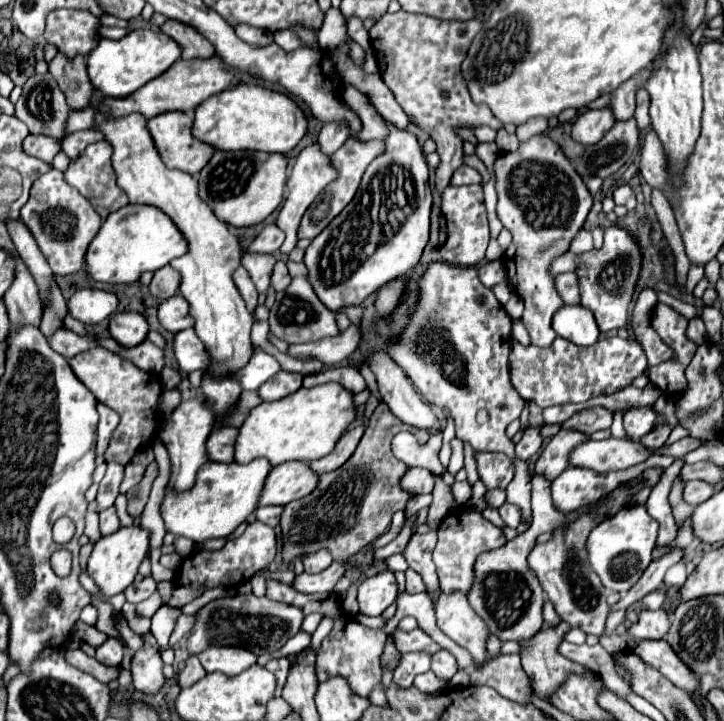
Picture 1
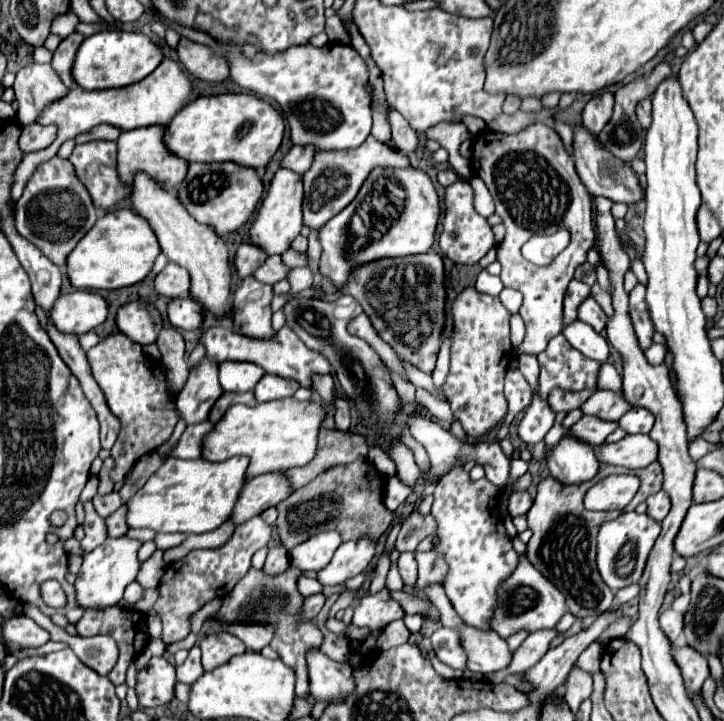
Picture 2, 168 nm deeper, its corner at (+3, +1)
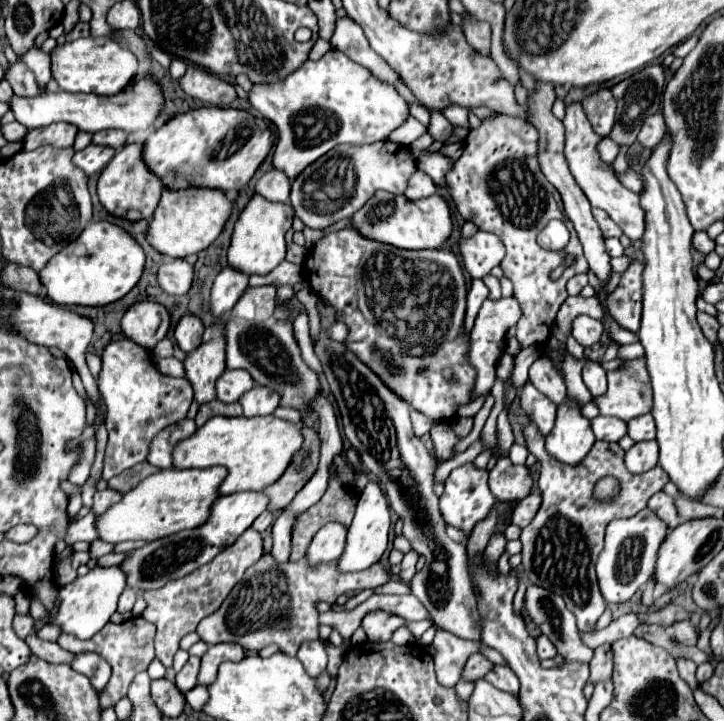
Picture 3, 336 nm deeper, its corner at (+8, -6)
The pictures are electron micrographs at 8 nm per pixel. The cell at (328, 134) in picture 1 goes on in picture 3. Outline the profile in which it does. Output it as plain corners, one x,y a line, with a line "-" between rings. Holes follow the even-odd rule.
270,169
256,183
256,193
264,195
268,201
288,201
290,179
280,169

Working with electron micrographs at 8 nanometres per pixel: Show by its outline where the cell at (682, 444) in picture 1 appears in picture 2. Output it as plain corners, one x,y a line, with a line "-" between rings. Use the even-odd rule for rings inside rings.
649,434
625,436
615,444
601,444
595,448
599,462
617,464
627,470
647,468
657,460
657,444
653,444

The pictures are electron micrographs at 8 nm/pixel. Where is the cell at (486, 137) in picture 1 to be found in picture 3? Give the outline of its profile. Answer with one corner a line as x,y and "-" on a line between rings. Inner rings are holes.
448,107
448,111
442,111
442,115
444,115
454,127
470,129
470,123
468,123
468,111
464,111
464,107

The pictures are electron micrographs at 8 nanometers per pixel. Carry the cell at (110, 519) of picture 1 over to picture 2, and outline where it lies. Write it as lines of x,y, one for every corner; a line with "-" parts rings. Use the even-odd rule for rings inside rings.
113,490
113,492
105,494
105,496
97,494
97,496
93,498
93,504
95,504
97,514
99,514
101,518
107,518
109,514
113,514
115,510
119,510
119,508
123,506
123,500
121,500
119,492
115,492
115,490

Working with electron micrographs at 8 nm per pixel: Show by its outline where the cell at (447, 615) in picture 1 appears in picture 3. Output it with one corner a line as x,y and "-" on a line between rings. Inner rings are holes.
494,665
486,675
484,675
486,681
490,681
494,687
502,689
502,691
510,691
510,693
518,693
518,679
516,679
516,673
512,669
508,669
506,665

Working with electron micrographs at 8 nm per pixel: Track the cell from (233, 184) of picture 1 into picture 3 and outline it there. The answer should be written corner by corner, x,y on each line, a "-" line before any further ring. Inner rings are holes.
208,187
168,189
164,191
156,207
156,213
150,221
148,241
162,255
168,255
172,259
200,253
210,243
214,243
218,235
224,231
224,225
232,215
232,207
234,207
234,201
228,199
222,189
208,189

